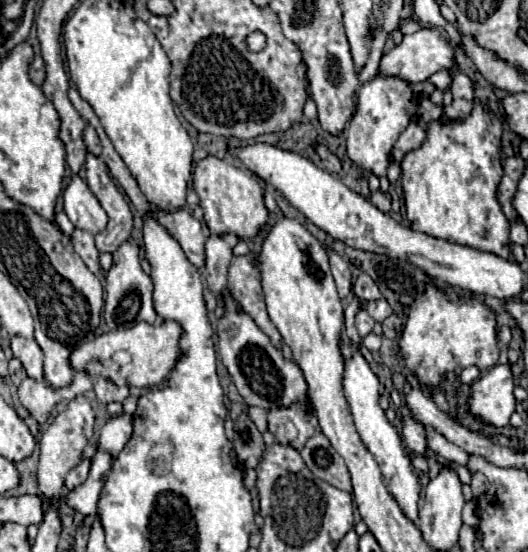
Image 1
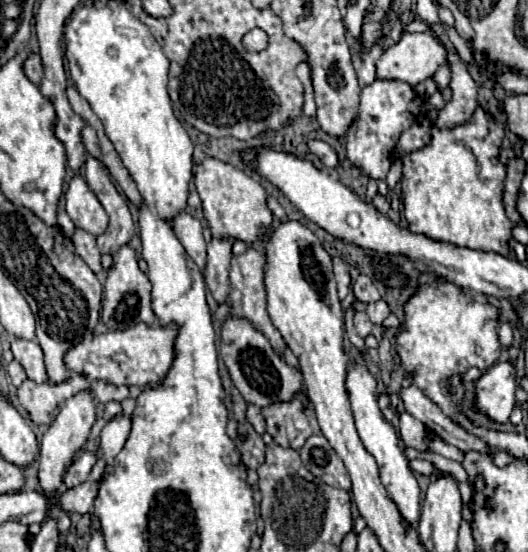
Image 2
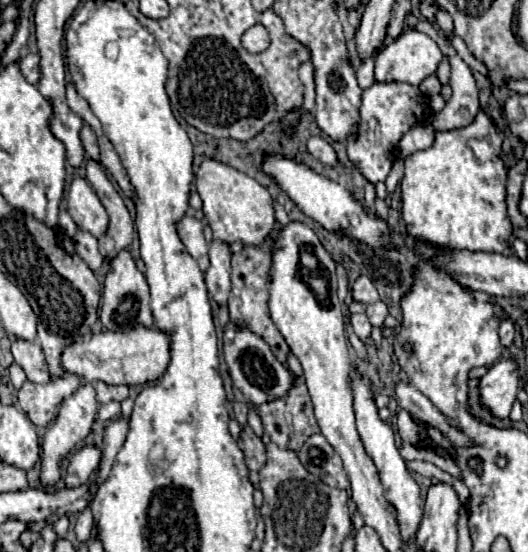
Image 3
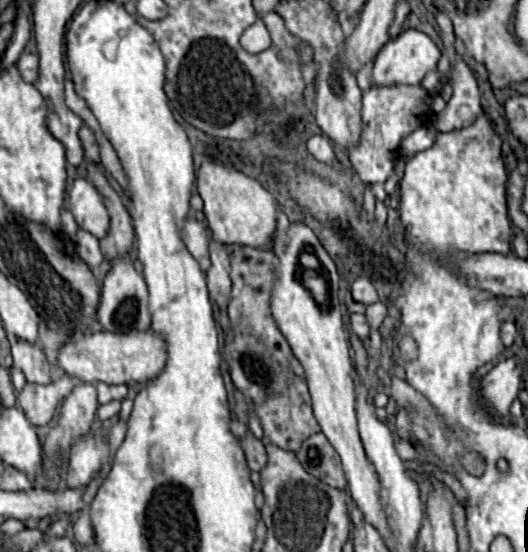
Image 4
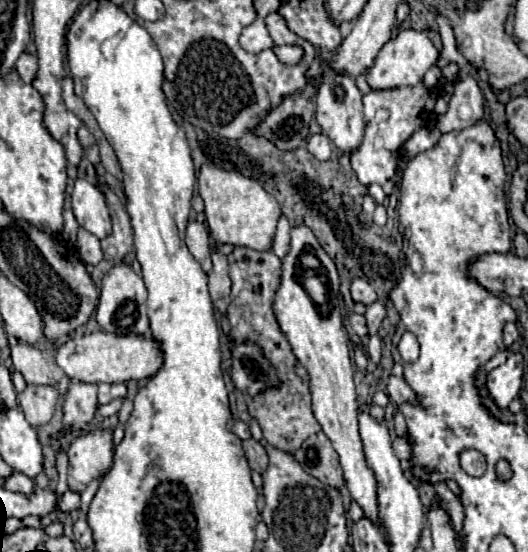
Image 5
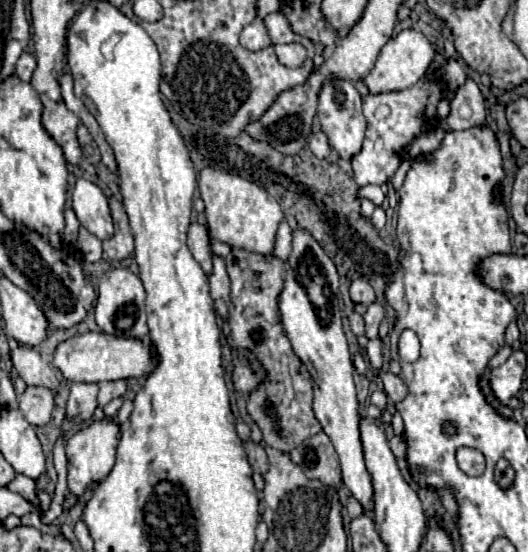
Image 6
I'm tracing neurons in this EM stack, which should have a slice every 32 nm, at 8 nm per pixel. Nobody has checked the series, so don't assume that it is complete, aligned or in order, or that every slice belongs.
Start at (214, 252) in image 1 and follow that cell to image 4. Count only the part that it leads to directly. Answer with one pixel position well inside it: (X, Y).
(218, 277)

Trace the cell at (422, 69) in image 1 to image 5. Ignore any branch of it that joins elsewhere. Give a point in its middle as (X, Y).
(402, 62)

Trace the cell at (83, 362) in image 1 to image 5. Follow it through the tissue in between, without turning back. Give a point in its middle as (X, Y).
(101, 357)

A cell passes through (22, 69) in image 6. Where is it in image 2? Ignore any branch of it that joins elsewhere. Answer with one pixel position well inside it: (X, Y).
(34, 69)

